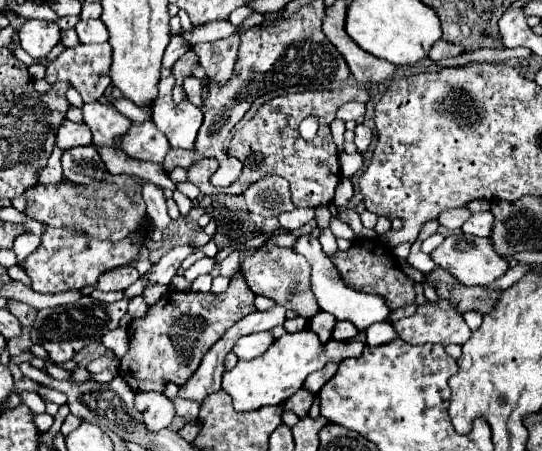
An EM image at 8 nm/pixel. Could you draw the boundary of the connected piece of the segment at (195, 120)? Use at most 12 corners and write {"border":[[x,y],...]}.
{"border":[[160,80],[152,120],[172,148],[192,150],[202,110]]}

